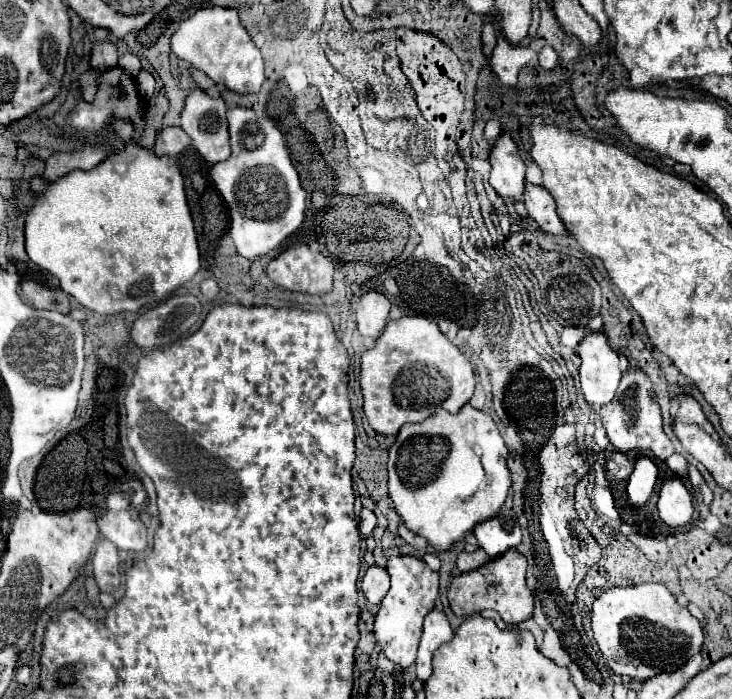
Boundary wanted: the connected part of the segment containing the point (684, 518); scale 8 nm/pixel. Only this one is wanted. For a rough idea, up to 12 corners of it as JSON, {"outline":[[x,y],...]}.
{"outline":[[677,478],[661,486],[657,508],[667,526],[693,518],[691,494]]}

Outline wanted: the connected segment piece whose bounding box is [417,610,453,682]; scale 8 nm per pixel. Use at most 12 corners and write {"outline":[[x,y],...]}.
{"outline":[[431,610],[423,624],[417,676],[431,676],[433,652],[453,638],[449,620]]}

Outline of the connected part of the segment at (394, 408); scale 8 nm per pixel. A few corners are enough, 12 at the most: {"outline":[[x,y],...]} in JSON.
{"outline":[[423,316],[387,322],[361,356],[371,428],[457,414],[473,366]]}

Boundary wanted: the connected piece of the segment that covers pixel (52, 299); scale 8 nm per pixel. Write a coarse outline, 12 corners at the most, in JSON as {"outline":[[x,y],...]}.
{"outline":[[21,282],[21,296],[39,310],[69,312],[63,290]]}

